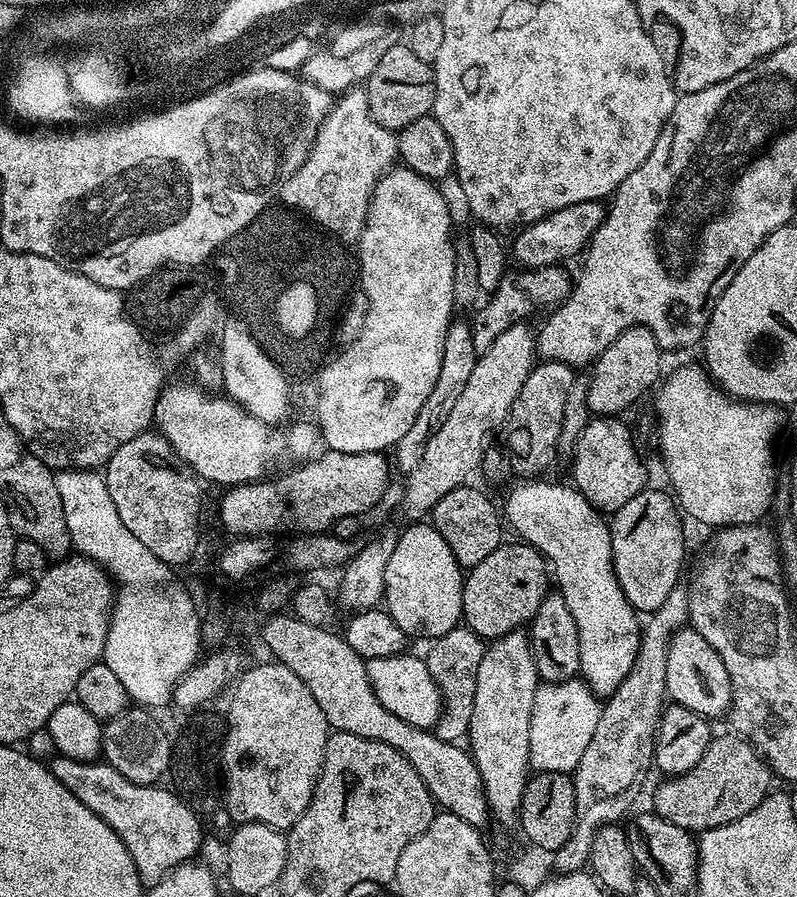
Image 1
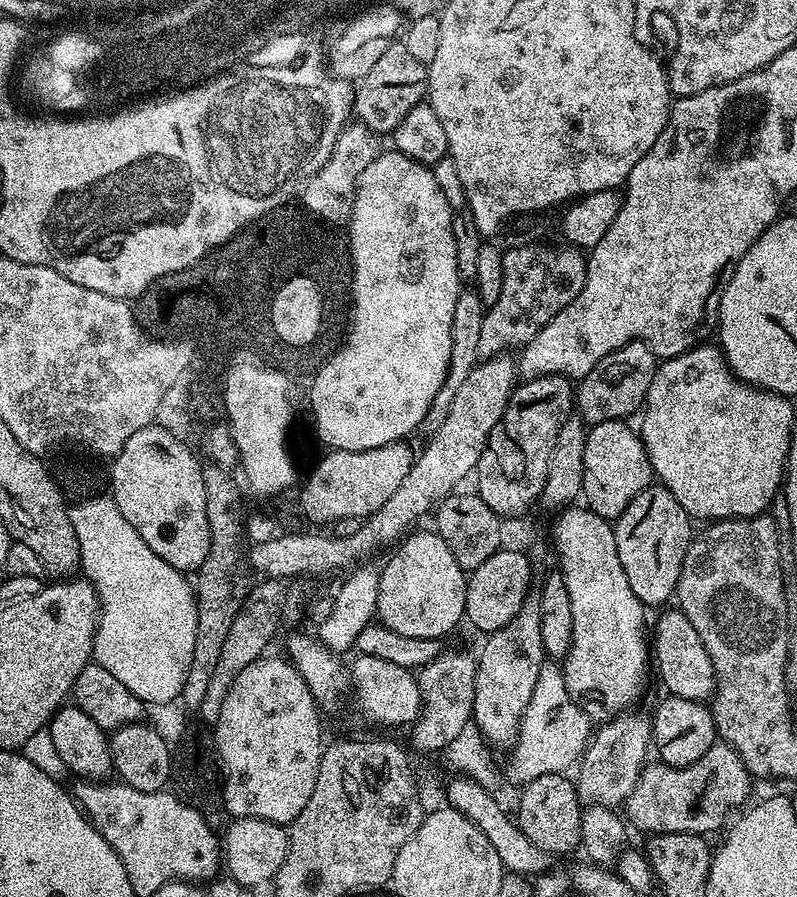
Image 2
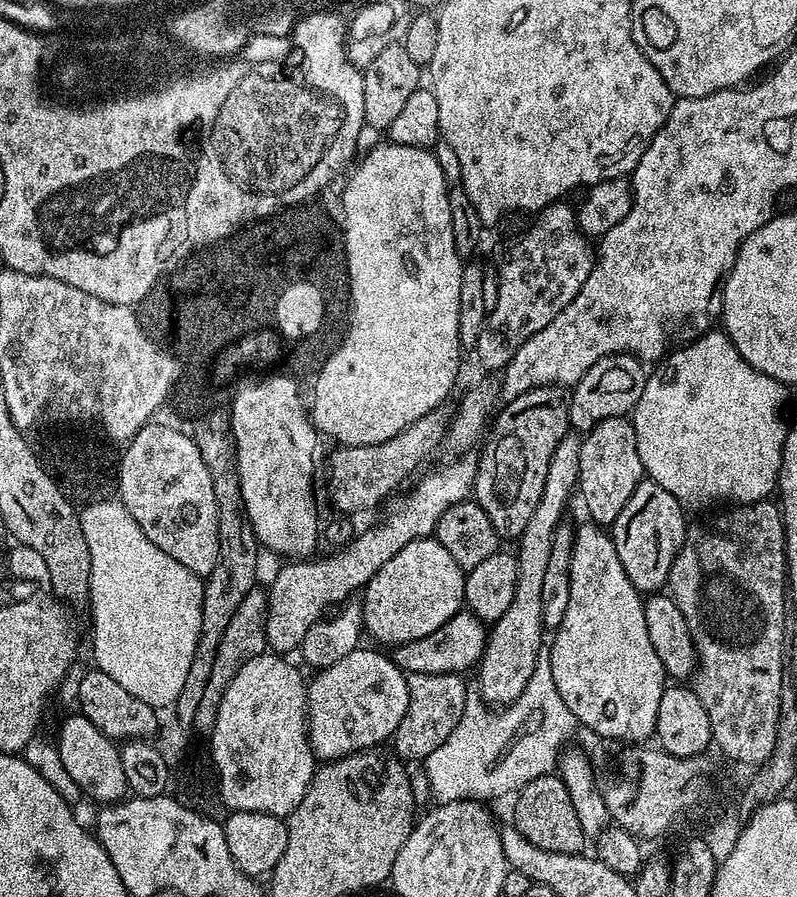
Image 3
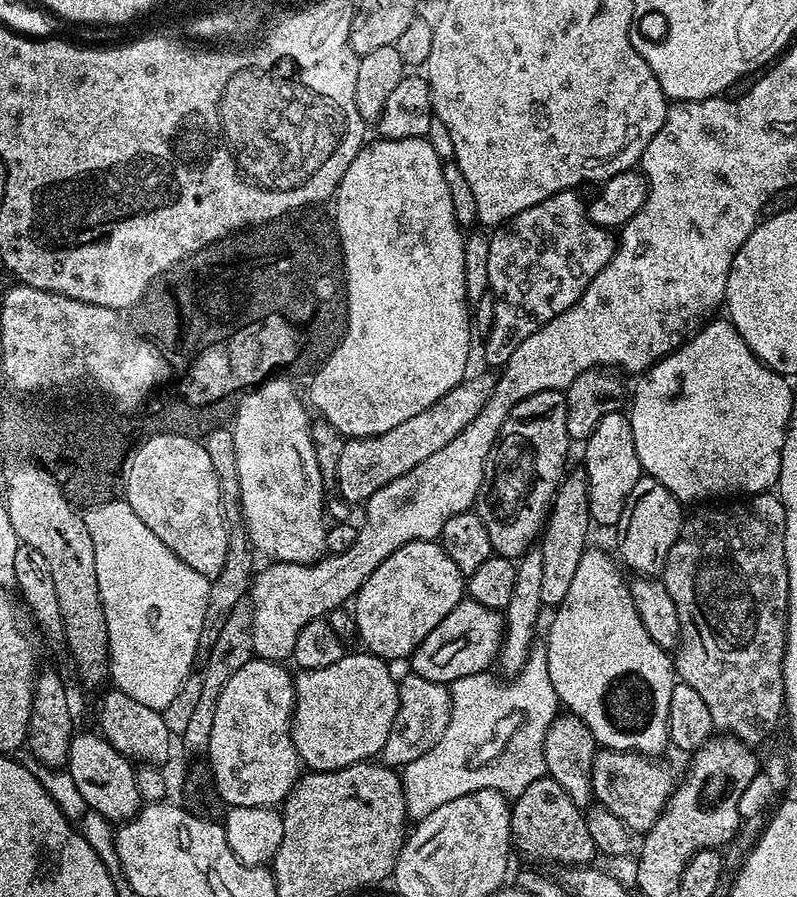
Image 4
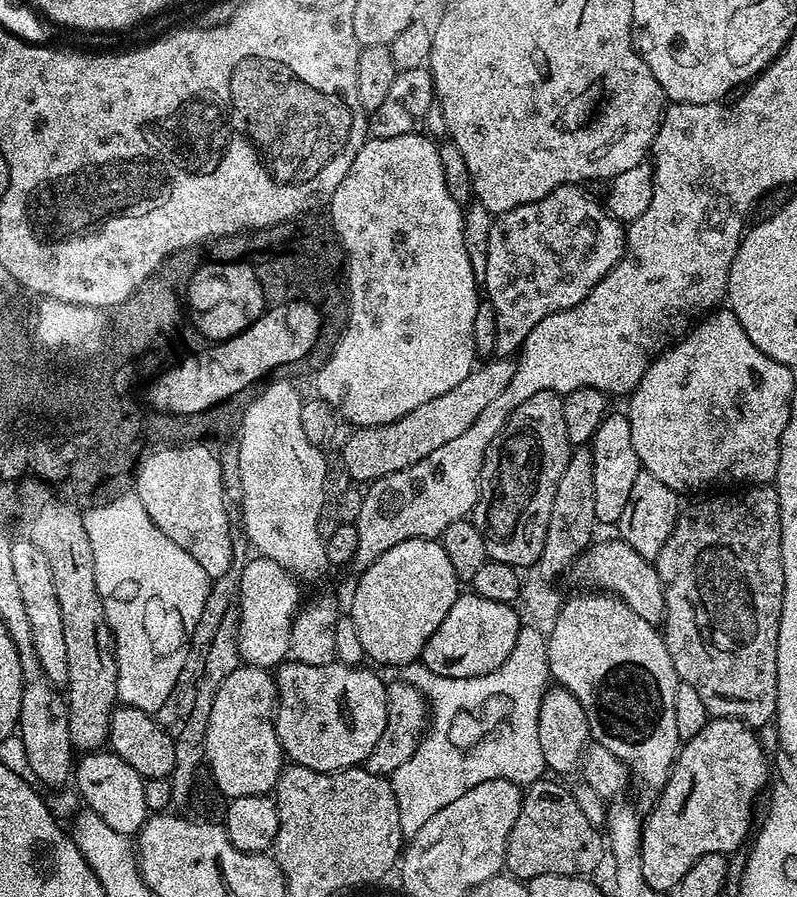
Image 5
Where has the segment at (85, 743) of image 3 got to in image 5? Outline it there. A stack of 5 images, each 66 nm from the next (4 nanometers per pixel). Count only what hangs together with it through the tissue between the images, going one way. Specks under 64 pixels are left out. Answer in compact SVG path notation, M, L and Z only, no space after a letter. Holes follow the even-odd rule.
M97 750L84 755L75 761L74 765L75 791L87 808L94 810L106 826L118 830L118 834L126 834L132 838L139 833L140 827L150 815L146 806L144 793L144 777L134 770L121 756L111 750Z

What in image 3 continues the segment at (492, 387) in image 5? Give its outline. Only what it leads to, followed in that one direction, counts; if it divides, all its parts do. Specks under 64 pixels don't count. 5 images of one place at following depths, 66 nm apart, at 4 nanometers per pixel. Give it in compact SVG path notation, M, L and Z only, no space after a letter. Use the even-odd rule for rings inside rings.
M437 410L418 418L418 422L406 426L406 430L394 434L394 438L386 438L386 442L370 446L346 444L337 447L337 452L328 460L328 496L340 511L337 513L364 512L367 508L378 507L380 503L383 505L397 491L395 488L407 476L415 477L421 471L420 463L436 447L439 449L443 445L449 423L449 413Z

